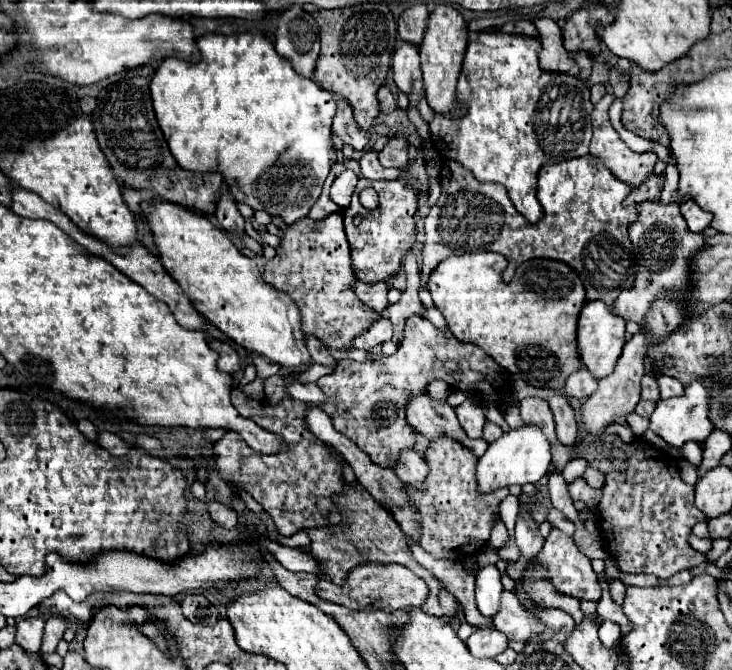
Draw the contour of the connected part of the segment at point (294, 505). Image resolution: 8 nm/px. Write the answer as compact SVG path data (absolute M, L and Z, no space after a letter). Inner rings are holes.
M242 389L232 391L232 405L238 409L242 417L252 419L260 427L274 431L288 443L288 451L278 455L258 455L252 453L250 447L235 431L226 431L220 441L214 443L214 459L220 477L236 487L242 487L250 493L264 511L272 517L276 529L284 537L292 537L300 529L316 529L336 525L342 521L332 497L342 493L344 489L344 471L342 459L336 457L338 451L334 447L324 445L314 433L304 425L306 403L294 399L282 399L276 405L268 401L254 401L246 399ZM304 425L304 427L296 427Z

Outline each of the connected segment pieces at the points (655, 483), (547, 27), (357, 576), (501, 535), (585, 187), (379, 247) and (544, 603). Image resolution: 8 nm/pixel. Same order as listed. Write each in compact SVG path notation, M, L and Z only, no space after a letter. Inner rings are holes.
M528 397L520 403L522 421L526 425L538 425L546 437L550 437L552 445L552 462L558 471L562 472L566 464L576 458L584 458L588 466L604 474L604 489L602 499L598 503L598 519L604 523L608 521L608 531L602 531L602 541L610 557L616 561L618 569L624 573L652 573L660 579L668 579L684 569L694 569L706 561L706 557L694 551L688 545L688 535L698 521L706 521L706 515L698 511L694 505L694 487L686 485L680 479L676 459L670 453L658 451L656 447L648 445L644 439L634 443L620 443L622 449L628 453L630 469L626 473L613 471L613 464L606 456L611 450L611 443L602 444L602 437L585 435L581 445L566 447L560 444L556 437L556 425L548 401L540 397ZM577 450L577 451L576 451ZM646 459L656 459L656 463L640 463Z
M536 19L534 23L540 33L540 65L544 71L570 73L586 81L592 71L592 57L586 53L568 53L562 45L562 31L552 19Z
M364 563L360 567L356 567L346 585L336 585L328 579L320 579L316 585L318 597L344 605L352 611L362 611L368 605L374 609L402 609L402 611L410 611L412 607L420 607L426 597L428 597L428 587L426 583L416 577L410 569L402 567L402 565L374 565L374 563Z
M500 521L500 523L498 523L498 525L494 525L494 529L492 529L490 545L492 545L492 547L496 547L496 549L502 549L502 545L506 543L506 539L508 539L508 533L504 533L504 531L502 531L502 521Z
M586 155L586 157L570 159L570 161L564 161L564 163L558 163L558 165L544 165L544 167L540 169L540 177L538 177L538 201L540 201L542 207L544 207L544 219L542 219L540 223L536 223L536 225L532 225L532 223L528 223L526 219L522 219L522 215L514 209L512 201L506 197L506 189L504 189L502 185L482 185L480 181L476 181L474 175L468 173L468 169L464 169L462 165L458 165L458 163L454 163L454 161L446 161L446 163L442 165L442 169L440 169L440 185L442 185L442 195L440 195L436 207L430 209L430 215L426 217L426 243L424 243L424 251L422 251L422 255L424 255L424 267L422 267L422 271L420 271L422 285L428 283L430 273L432 273L432 271L438 267L438 263L444 261L446 257L450 257L450 255L462 255L462 253L474 253L474 251L494 251L494 253L504 255L504 257L508 259L508 269L504 271L504 281L506 281L506 283L512 279L514 269L516 269L520 263L528 261L528 259L542 257L542 259L554 259L554 261L562 261L562 263L566 263L566 265L572 265L572 269L578 273L578 277L582 277L582 283L584 283L584 289L586 289L586 301L604 301L608 307L612 307L612 303L616 301L616 297L618 297L618 293L620 293L622 289L630 289L630 285L634 285L634 255L632 255L632 243L630 243L630 239L628 239L628 225L636 221L638 213L636 213L636 207L624 207L624 199L628 197L628 193L630 193L632 189L630 189L630 185L618 181L600 161L596 161L596 157Z
M332 177L326 179L324 185L324 193L320 197L320 201L312 207L310 211L310 219L314 221L322 221L332 213L344 213L344 231L350 243L350 253L352 253L352 269L354 275L358 277L358 281L374 285L380 281L390 281L402 265L402 257L412 249L412 245L416 243L416 223L414 223L414 215L418 209L418 197L416 193L404 183L404 181L368 181L364 177L358 179L354 197L352 197L352 205L348 209L340 209L332 199L330 199L330 185L332 185ZM364 187L374 187L378 191L380 197L380 207L376 211L368 211L360 205L358 201L358 193ZM360 215L362 223L358 227L354 227L352 219Z
M524 569L524 577L522 577L524 591L530 595L530 599L538 607L562 609L568 615L572 615L574 623L578 625L578 621L582 621L582 617L584 617L582 609L580 609L580 599L556 593L554 587L550 585L550 581L544 579L544 575L546 575L546 569Z

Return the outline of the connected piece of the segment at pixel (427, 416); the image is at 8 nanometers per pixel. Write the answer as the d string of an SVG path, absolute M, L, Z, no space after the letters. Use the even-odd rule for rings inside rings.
M418 395L408 403L408 423L422 433L428 441L434 437L454 437L466 445L476 457L482 457L488 443L482 439L468 439L462 427L458 425L454 409L446 401L434 401L430 395Z

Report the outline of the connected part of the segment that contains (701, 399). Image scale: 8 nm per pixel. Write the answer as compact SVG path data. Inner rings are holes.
M694 381L692 385L686 387L686 393L682 397L672 397L666 401L658 401L654 413L650 415L650 431L660 435L668 445L682 447L686 441L698 441L704 443L706 437L714 431L714 425L708 419L708 389L700 383Z

